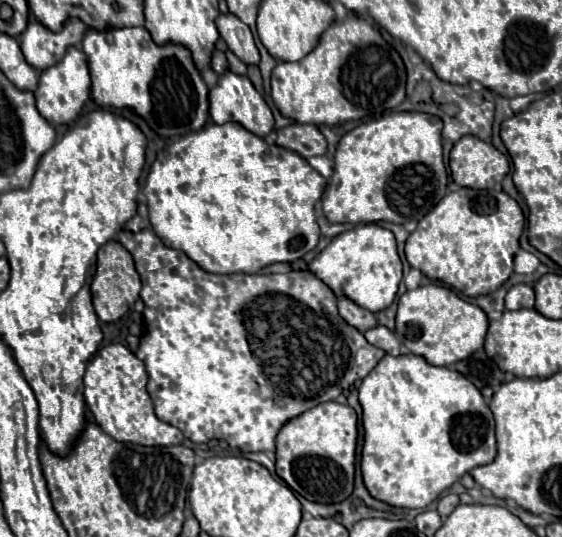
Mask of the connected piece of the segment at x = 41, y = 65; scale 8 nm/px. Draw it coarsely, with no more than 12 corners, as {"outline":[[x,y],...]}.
{"outline":[[32,18],[18,40],[28,64],[44,70],[84,38],[68,18],[58,32]]}

